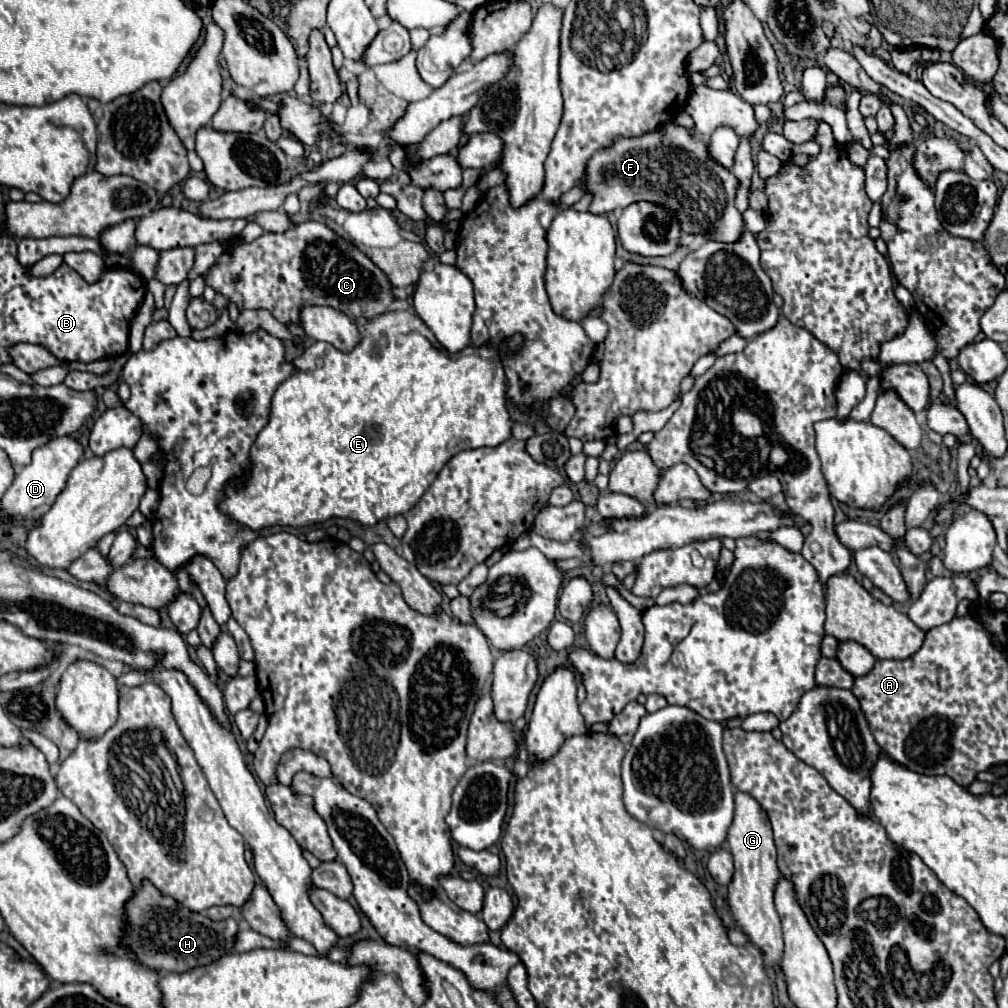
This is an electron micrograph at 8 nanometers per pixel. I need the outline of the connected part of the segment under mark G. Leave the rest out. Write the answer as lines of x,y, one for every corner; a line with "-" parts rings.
735,792
735,818
727,836
729,852
735,860
735,876
729,884
729,908
737,926
747,934
747,938
763,950
763,960
767,966
779,964
783,954
781,922
773,906
775,884
779,884
777,868
777,848
773,842
773,828
767,812
761,804
747,796
747,792

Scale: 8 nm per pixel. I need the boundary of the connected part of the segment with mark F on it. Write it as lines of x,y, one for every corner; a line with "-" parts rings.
675,120
643,136
619,136
619,140
595,152
587,162
581,184
593,196
591,214
609,214
617,208
627,208
627,204
647,200
673,210
683,234
703,234
707,240
733,244
745,232
743,214
735,208
737,176
709,156
707,140
697,134
691,136
687,128
675,126

